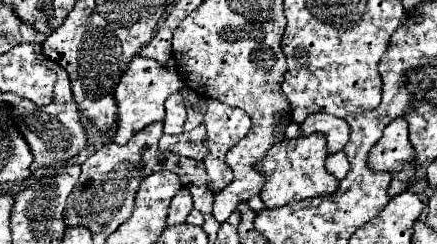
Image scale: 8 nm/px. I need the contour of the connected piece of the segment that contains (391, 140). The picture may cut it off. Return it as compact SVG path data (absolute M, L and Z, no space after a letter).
M401 116L401 118L395 118L395 120L389 122L389 126L383 130L381 140L371 148L371 152L369 152L369 168L373 172L381 172L383 170L383 172L389 172L393 176L391 190L389 192L391 192L391 196L395 196L395 194L403 192L403 188L409 186L409 180L415 174L415 168L413 166L411 168L405 168L413 158L415 158L413 156L413 148L411 148L409 138L407 138L407 120Z

